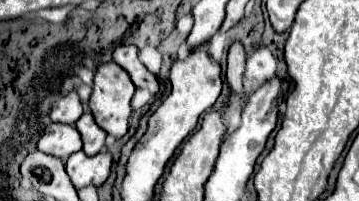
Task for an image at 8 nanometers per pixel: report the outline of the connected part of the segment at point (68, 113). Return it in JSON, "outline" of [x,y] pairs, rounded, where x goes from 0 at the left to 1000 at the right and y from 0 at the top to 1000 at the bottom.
{"outline":[[[198,448],[170,498],[159,498],[136,557],[142,597],[170,607],[170,617],[209,617],[226,567],[231,567],[231,547],[226,547],[226,507],[220,507],[220,478],[209,448]]]}

